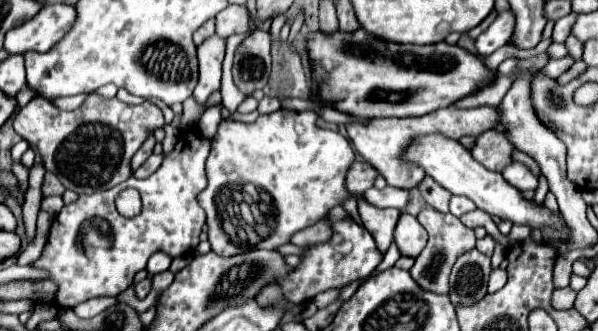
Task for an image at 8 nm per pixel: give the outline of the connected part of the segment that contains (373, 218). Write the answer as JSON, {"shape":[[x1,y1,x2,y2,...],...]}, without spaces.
{"shape":[[358,195,358,213,360,213,364,227,372,233,376,245,384,253,392,243,392,233,394,233,396,221,400,217,400,211,398,209,374,207,362,195]]}

